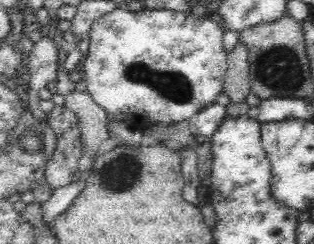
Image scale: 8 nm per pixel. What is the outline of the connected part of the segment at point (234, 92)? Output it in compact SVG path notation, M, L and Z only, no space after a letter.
M240 42L227 54L227 71L222 91L228 95L232 104L246 102L246 97L251 93L247 55L246 46Z

